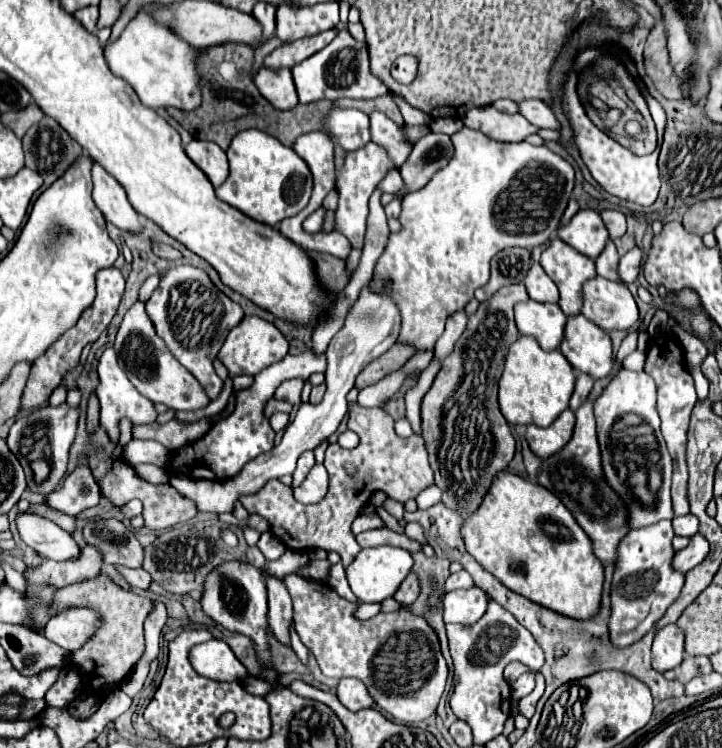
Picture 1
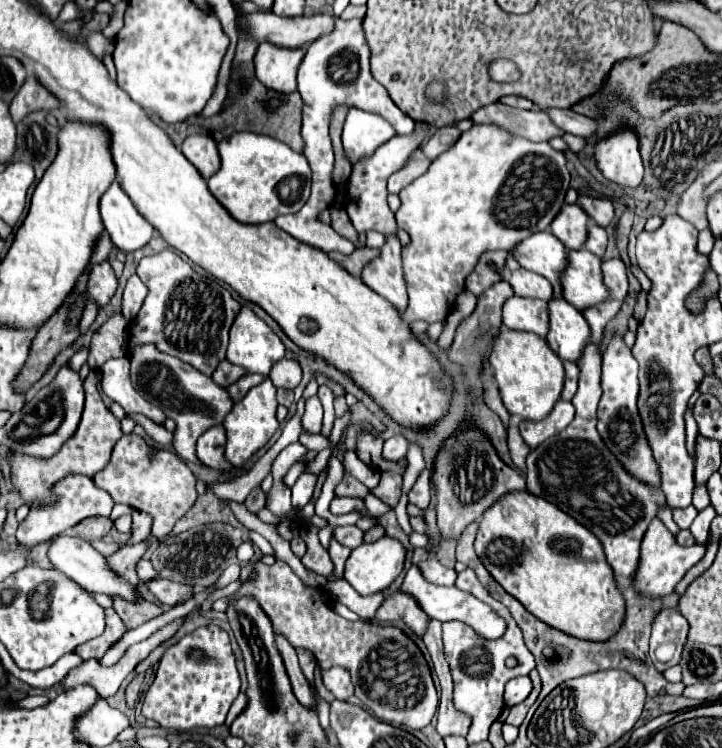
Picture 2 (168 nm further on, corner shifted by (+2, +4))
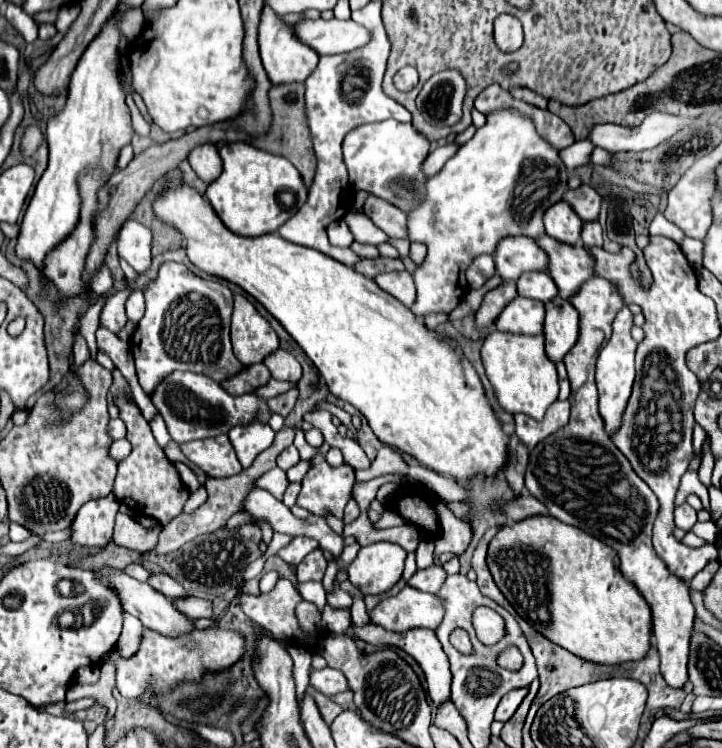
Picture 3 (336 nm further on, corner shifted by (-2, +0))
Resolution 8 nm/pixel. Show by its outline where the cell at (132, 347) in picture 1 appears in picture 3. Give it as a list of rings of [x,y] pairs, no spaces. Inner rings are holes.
[[[173,372],[157,388],[153,390],[151,402],[167,422],[167,430],[177,444],[187,444],[201,438],[213,438],[219,434],[229,432],[237,424],[249,424],[253,420],[267,422],[271,410],[265,400],[245,394],[245,396],[231,396],[227,394],[221,384],[211,380],[203,374],[193,372]]]

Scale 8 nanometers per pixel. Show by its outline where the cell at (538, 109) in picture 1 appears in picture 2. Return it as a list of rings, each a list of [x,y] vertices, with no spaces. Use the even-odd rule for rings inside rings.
[[[549,108],[549,114],[551,114],[551,120],[563,128],[565,132],[569,134],[575,134],[575,136],[583,136],[583,138],[589,138],[595,134],[597,130],[597,122],[593,118],[587,118],[587,116],[581,116],[577,112],[573,112],[571,108],[567,110],[553,110]]]

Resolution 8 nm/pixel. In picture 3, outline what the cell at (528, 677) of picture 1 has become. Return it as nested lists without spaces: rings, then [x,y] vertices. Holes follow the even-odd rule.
[[[515,688],[513,692],[507,692],[505,698],[501,698],[499,706],[497,706],[497,712],[495,712],[495,720],[501,720],[501,722],[507,722],[515,710],[519,708],[519,704],[523,702],[523,698],[527,696],[527,688]]]

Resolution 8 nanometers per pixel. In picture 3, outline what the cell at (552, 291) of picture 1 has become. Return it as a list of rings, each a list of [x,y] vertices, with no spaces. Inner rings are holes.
[[[525,272],[517,280],[517,292],[525,298],[533,300],[553,300],[557,296],[557,286],[553,284],[553,278],[543,272]]]

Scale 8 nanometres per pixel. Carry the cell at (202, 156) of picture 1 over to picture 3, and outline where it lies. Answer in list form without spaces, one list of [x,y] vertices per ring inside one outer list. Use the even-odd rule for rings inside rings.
[[[201,144],[189,152],[189,164],[195,174],[205,182],[211,184],[221,174],[221,158],[215,144]]]

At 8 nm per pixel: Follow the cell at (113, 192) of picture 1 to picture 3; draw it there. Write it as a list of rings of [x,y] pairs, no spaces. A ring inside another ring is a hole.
[[[129,218],[117,238],[119,256],[125,258],[137,272],[145,272],[151,266],[151,246],[153,246],[153,234],[151,230],[137,222],[135,218]]]

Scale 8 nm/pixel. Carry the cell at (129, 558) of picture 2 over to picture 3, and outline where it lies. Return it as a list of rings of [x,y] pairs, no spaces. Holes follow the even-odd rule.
[[[281,428],[281,430],[277,432],[277,436],[275,436],[275,442],[273,442],[267,450],[263,450],[263,452],[255,458],[255,462],[253,462],[249,468],[241,470],[237,476],[231,476],[231,478],[221,478],[221,480],[211,478],[211,480],[207,480],[207,484],[209,484],[209,498],[207,498],[207,502],[201,504],[201,506],[199,506],[195,512],[191,512],[191,514],[181,514],[181,516],[177,516],[177,518],[173,518],[173,520],[161,530],[159,542],[157,542],[157,546],[151,550],[151,554],[169,554],[169,552],[175,552],[175,550],[179,550],[183,544],[191,542],[193,538],[223,528],[223,526],[227,524],[227,520],[229,520],[235,512],[239,512],[239,510],[243,508],[245,496],[255,488],[255,482],[257,482],[265,472],[269,472],[271,468],[277,466],[277,456],[279,456],[285,448],[289,448],[291,444],[293,444],[293,428]]]

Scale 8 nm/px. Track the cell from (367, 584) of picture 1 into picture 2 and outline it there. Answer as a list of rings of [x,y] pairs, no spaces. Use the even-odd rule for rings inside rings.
[[[383,536],[377,542],[361,544],[345,562],[345,580],[361,594],[383,592],[401,574],[405,548],[399,540]]]

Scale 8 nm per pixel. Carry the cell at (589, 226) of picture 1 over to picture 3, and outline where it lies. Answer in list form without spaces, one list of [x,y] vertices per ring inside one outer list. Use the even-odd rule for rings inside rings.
[[[561,200],[557,204],[553,204],[545,216],[545,230],[551,238],[565,242],[565,244],[577,244],[581,240],[581,228],[583,228],[583,220],[573,212],[573,208]]]

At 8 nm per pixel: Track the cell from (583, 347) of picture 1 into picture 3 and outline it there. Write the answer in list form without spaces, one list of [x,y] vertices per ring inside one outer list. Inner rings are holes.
[[[555,296],[545,304],[545,352],[549,360],[561,362],[565,354],[573,348],[579,336],[579,316],[571,302]]]

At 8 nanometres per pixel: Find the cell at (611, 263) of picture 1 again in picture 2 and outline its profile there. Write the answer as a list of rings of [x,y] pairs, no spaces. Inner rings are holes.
[[[595,222],[589,224],[589,234],[587,234],[587,242],[585,242],[585,248],[589,252],[593,252],[595,256],[603,256],[605,254],[605,248],[607,248],[607,234],[601,226],[597,226]]]

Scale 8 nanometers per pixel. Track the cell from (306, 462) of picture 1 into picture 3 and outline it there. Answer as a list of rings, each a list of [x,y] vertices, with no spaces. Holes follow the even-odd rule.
[[[291,446],[289,450],[283,450],[281,454],[279,454],[279,458],[277,458],[277,466],[281,468],[281,470],[289,470],[291,466],[295,466],[299,462],[299,450],[295,448],[295,446]]]

